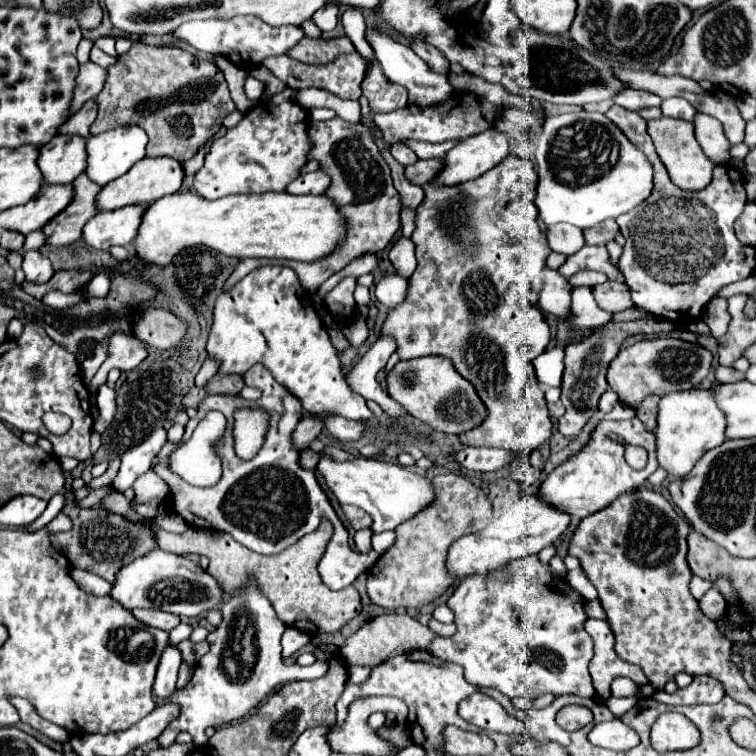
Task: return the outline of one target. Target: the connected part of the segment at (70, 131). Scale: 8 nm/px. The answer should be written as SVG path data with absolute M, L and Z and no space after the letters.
M87 101L81 111L77 111L65 125L61 125L59 133L63 135L81 135L81 137L89 137L89 127L97 117L97 103L95 101Z

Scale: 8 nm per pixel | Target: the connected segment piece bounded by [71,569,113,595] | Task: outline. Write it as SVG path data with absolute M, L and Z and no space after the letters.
M73 569L73 579L85 589L85 591L89 591L89 593L93 593L93 595L107 595L109 593L109 589L113 587L109 581L105 581L105 579L101 579L101 577L97 577L97 575L93 575L93 573L89 573L89 571L81 571L81 569Z

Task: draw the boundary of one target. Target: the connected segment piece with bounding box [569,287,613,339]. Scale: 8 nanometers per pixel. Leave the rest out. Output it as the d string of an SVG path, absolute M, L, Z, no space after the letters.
M575 287L573 289L573 305L571 305L571 333L569 339L573 339L577 333L593 327L601 327L613 319L613 313L603 311L593 301L593 293L589 287Z

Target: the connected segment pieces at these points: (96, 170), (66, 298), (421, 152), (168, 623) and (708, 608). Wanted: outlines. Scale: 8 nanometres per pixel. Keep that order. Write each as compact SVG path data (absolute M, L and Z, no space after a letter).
M123 125L117 129L109 129L105 133L99 133L95 137L89 137L87 141L87 175L91 181L97 185L107 185L109 181L125 175L137 161L145 157L145 147L147 147L147 133L141 127L135 125Z
M77 289L77 293L63 293L63 291L49 291L43 297L47 303L51 303L53 309L67 309L71 305L75 305L77 301L85 299L85 293L81 289Z
M407 141L407 145L411 145L411 149L415 151L415 155L419 159L443 159L445 153L457 145L457 141L445 141L445 145L433 145L433 143L423 143L423 141Z
M134 609L132 613L141 623L149 627L171 631L173 627L179 625L179 617L173 617L171 613L159 611L159 609Z
M711 587L711 589L699 599L699 607L701 607L701 611L703 611L709 619L717 621L717 619L721 619L723 613L725 613L725 599L721 597L721 593L719 593L715 587Z

